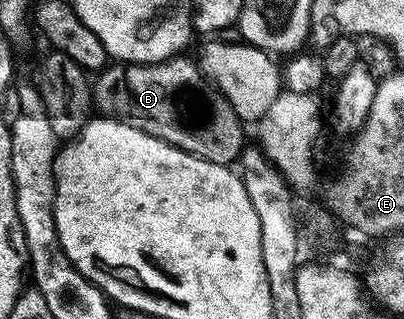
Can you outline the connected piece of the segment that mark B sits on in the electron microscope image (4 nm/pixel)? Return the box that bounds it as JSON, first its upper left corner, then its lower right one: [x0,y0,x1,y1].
[92,56,247,164]

